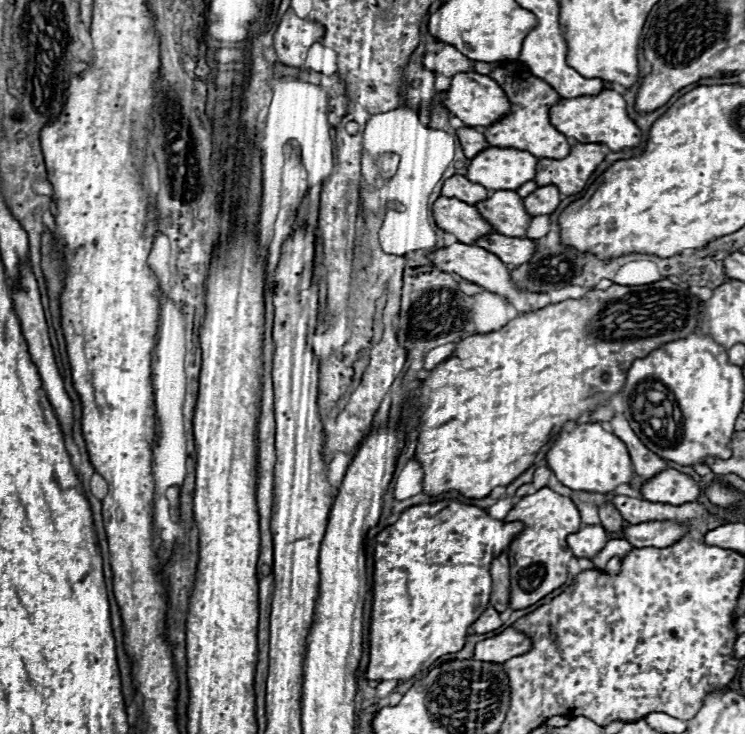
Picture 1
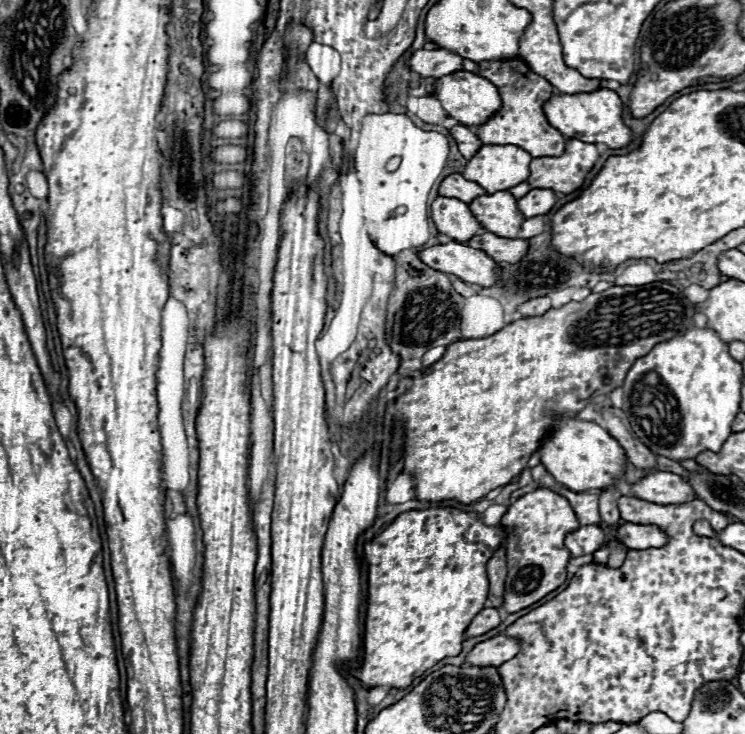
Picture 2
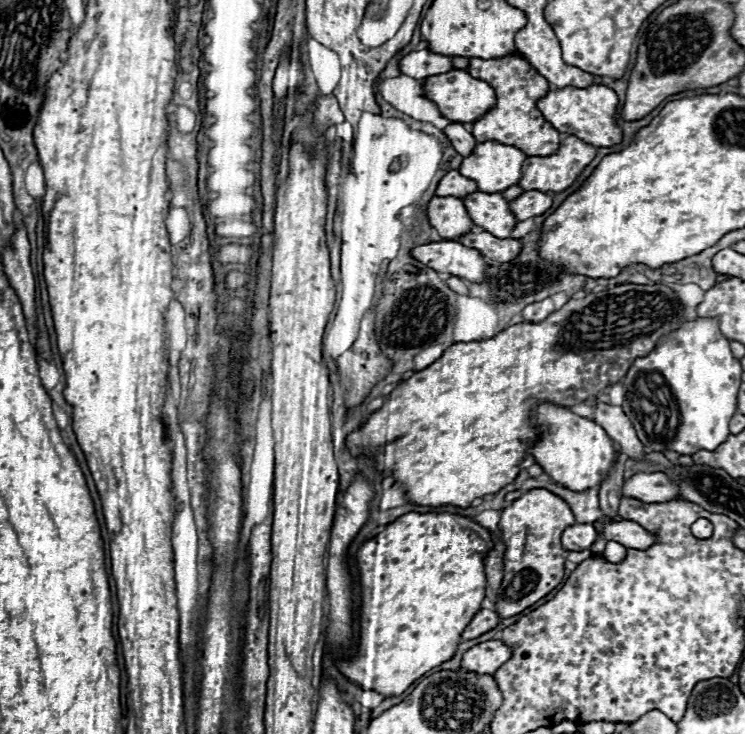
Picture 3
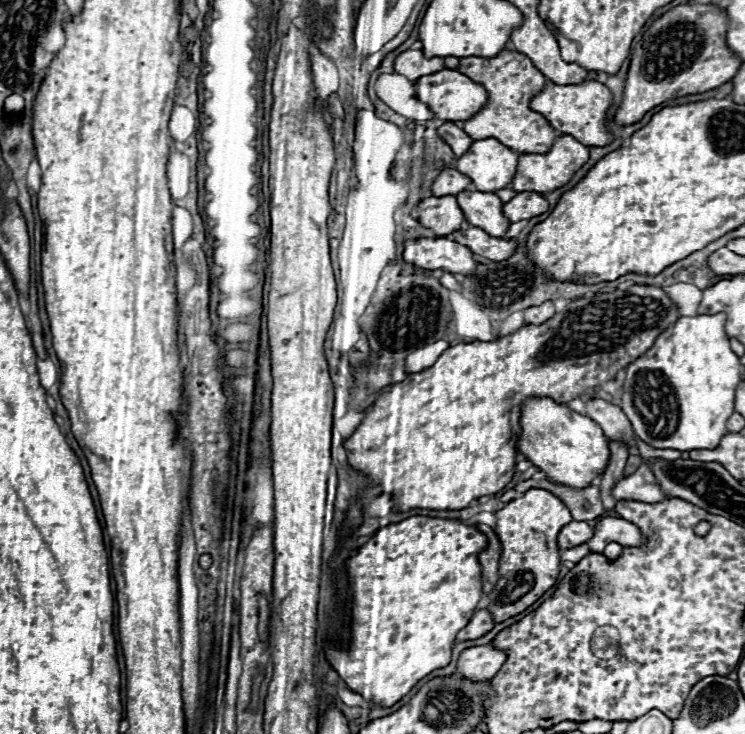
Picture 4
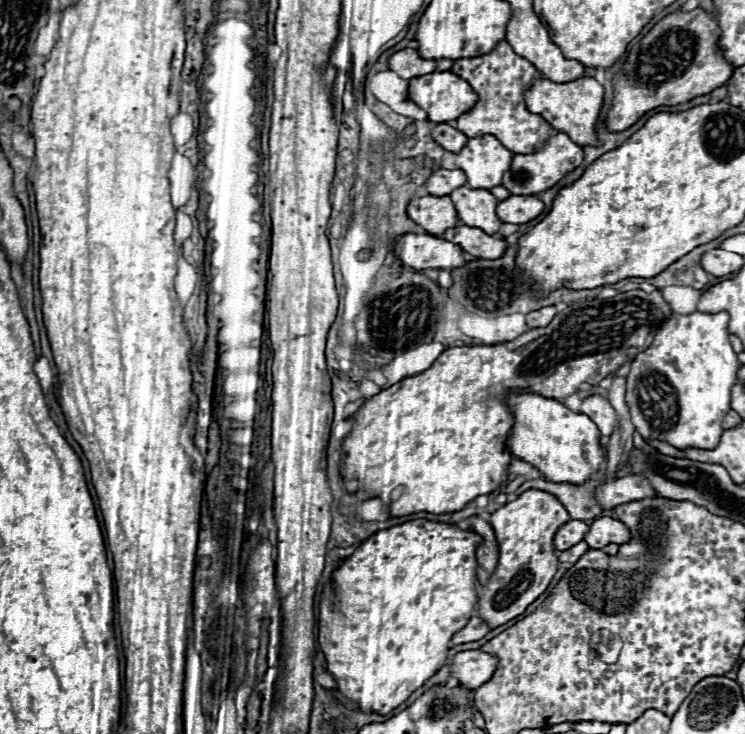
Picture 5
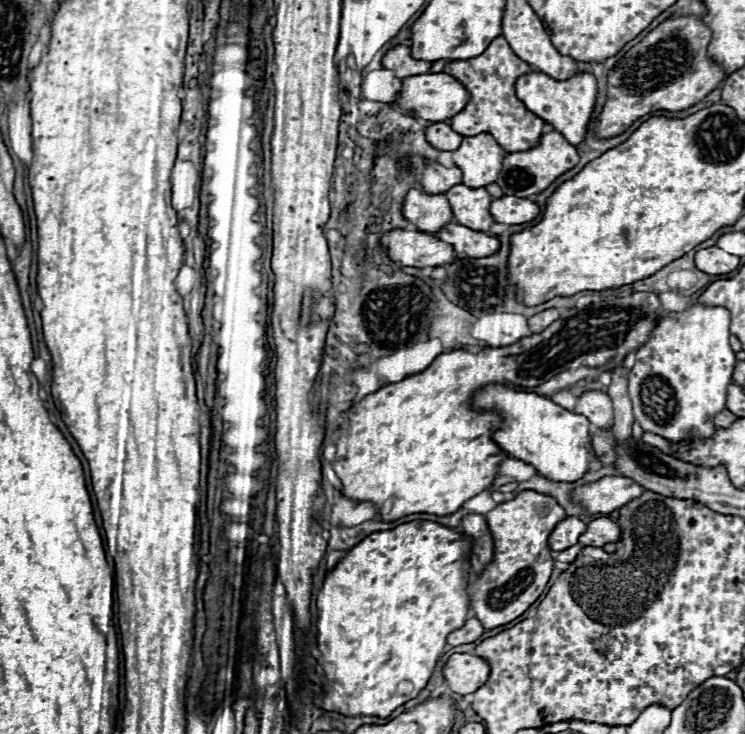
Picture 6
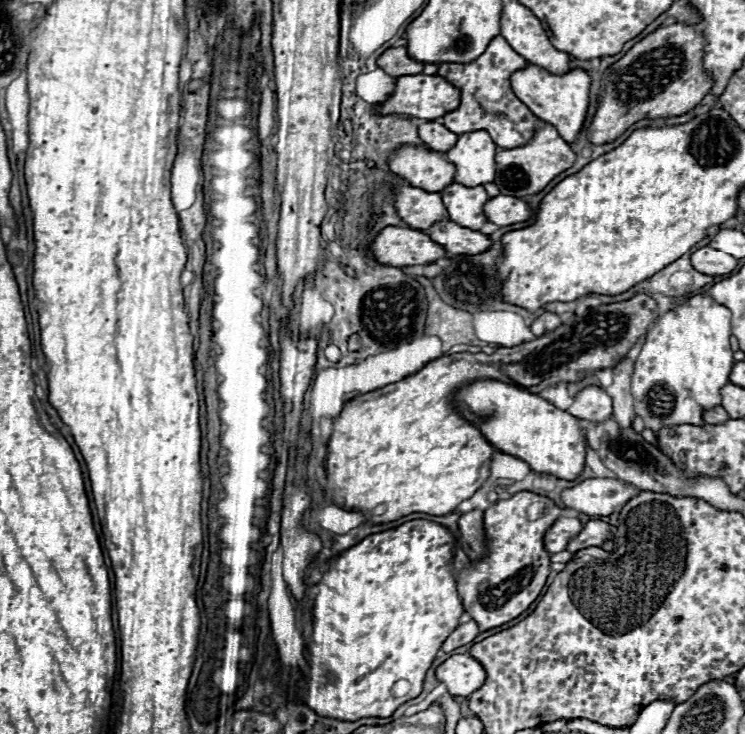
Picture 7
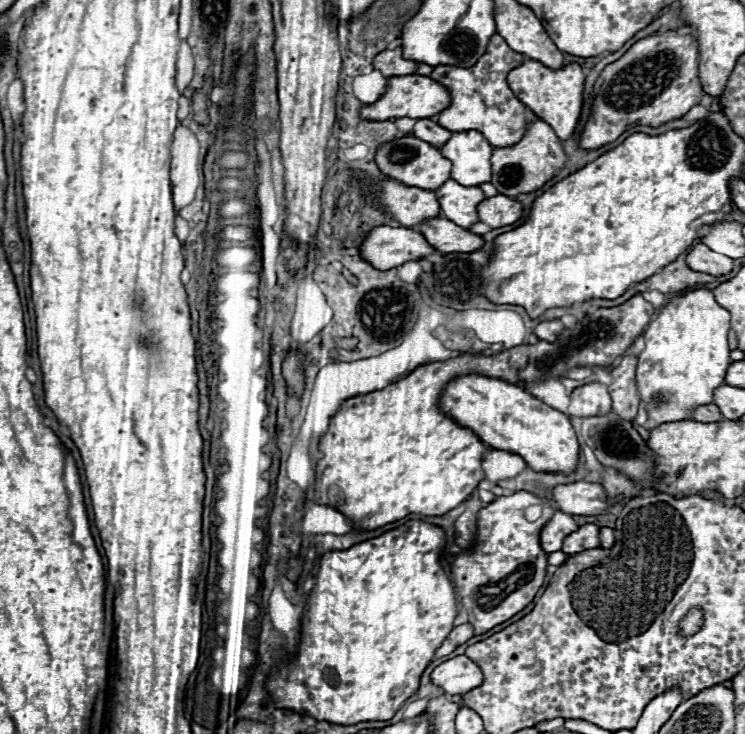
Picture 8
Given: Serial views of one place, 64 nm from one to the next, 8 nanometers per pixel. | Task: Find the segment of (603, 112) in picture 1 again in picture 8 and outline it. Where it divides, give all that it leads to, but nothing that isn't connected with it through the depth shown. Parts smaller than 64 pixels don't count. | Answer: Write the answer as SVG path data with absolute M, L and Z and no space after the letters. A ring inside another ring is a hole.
M524 58L524 62L508 74L508 86L514 90L516 98L526 104L538 118L548 122L558 138L566 140L572 136L582 108L582 88L584 72L578 64L566 64L558 70L552 70L536 60Z

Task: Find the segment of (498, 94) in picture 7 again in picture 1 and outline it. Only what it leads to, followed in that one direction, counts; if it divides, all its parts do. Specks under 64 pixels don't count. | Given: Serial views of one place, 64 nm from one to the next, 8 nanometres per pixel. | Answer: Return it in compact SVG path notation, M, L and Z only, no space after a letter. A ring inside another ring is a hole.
M502 62L498 64L490 74L494 82L498 82L510 102L510 112L502 116L498 122L486 126L484 136L490 146L500 146L500 148L516 148L516 150L526 150L536 158L564 158L570 152L570 142L560 134L550 122L548 122L548 110L554 106L560 96L548 82L542 78L536 78L522 62Z

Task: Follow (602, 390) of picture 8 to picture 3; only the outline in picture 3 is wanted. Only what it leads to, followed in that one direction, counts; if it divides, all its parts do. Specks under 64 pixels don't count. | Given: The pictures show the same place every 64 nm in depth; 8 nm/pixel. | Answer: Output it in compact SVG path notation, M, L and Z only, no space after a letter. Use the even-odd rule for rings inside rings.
M598 402L594 406L592 420L598 422L614 442L618 442L620 450L624 450L628 458L644 458L644 444L636 438L636 430L620 406Z

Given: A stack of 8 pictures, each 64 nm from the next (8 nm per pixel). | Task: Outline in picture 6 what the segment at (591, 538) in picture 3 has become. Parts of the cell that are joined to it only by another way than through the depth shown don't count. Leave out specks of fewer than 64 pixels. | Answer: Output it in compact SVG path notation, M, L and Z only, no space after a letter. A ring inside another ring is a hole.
M574 516L564 518L562 522L556 524L556 528L552 530L552 534L548 536L550 550L562 552L562 550L574 546L584 530L586 530L586 524L580 518L574 518Z

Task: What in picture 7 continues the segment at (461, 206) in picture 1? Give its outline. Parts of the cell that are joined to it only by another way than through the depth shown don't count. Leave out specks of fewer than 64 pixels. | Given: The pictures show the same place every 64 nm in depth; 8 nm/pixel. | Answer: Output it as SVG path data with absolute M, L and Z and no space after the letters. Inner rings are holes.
M398 186L392 190L396 214L410 228L426 230L438 220L446 218L446 208L438 192L426 192L414 186Z

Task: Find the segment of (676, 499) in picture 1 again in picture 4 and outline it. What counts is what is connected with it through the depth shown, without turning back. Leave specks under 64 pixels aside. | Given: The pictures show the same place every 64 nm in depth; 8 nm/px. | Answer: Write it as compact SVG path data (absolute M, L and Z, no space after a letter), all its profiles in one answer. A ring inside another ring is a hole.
M642 464L634 474L622 478L612 488L614 500L640 500L640 502L660 502L666 498L666 494L656 486L656 478L652 478L652 472L646 464Z

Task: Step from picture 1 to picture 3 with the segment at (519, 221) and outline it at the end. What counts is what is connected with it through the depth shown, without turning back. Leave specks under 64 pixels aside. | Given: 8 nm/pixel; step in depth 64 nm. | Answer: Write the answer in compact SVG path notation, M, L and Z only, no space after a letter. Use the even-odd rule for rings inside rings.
M472 192L462 198L464 208L472 222L480 226L482 230L490 232L496 238L508 238L516 218L508 210L508 200L502 198L502 194L484 194L484 192Z

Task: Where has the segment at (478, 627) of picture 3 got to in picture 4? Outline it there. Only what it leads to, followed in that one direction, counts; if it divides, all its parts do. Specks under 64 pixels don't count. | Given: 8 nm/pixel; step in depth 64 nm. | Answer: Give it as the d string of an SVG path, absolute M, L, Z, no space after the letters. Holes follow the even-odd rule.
M478 610L472 620L468 622L468 626L464 630L458 632L456 642L464 642L464 640L476 640L482 638L484 634L488 634L494 628L494 620L486 610Z

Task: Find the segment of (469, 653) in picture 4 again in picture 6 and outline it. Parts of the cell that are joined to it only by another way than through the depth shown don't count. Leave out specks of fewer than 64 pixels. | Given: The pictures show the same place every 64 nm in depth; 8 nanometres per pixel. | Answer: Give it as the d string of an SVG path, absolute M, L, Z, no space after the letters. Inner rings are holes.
M452 654L442 668L442 676L454 694L466 696L488 680L488 662L474 654Z

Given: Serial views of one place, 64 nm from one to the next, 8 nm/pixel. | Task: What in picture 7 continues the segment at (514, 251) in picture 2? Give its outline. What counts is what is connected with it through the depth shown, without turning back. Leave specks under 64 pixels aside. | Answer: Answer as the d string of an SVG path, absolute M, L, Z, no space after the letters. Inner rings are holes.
M440 220L424 232L450 254L480 254L492 244L486 234L462 228L452 220Z

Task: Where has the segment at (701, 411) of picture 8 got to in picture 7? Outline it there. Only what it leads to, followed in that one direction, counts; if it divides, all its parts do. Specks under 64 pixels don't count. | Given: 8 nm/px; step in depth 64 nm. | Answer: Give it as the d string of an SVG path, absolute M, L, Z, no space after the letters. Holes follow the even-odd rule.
M716 406L716 408L710 408L710 410L704 410L702 412L702 420L706 424L720 424L720 422L726 422L728 420L728 414L722 406Z

